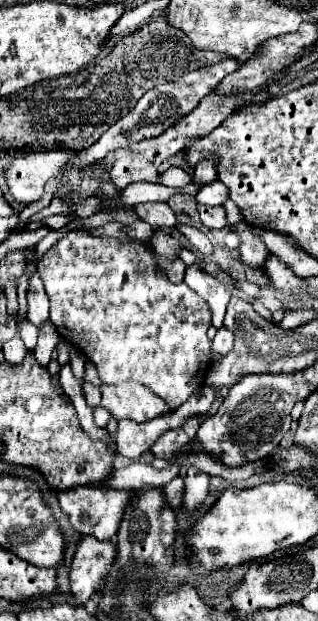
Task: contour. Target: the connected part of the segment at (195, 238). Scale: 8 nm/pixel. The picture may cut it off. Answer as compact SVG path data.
M177 225L176 228L191 242L191 244L200 250L201 254L209 255L212 253L212 244L204 233L187 225Z

